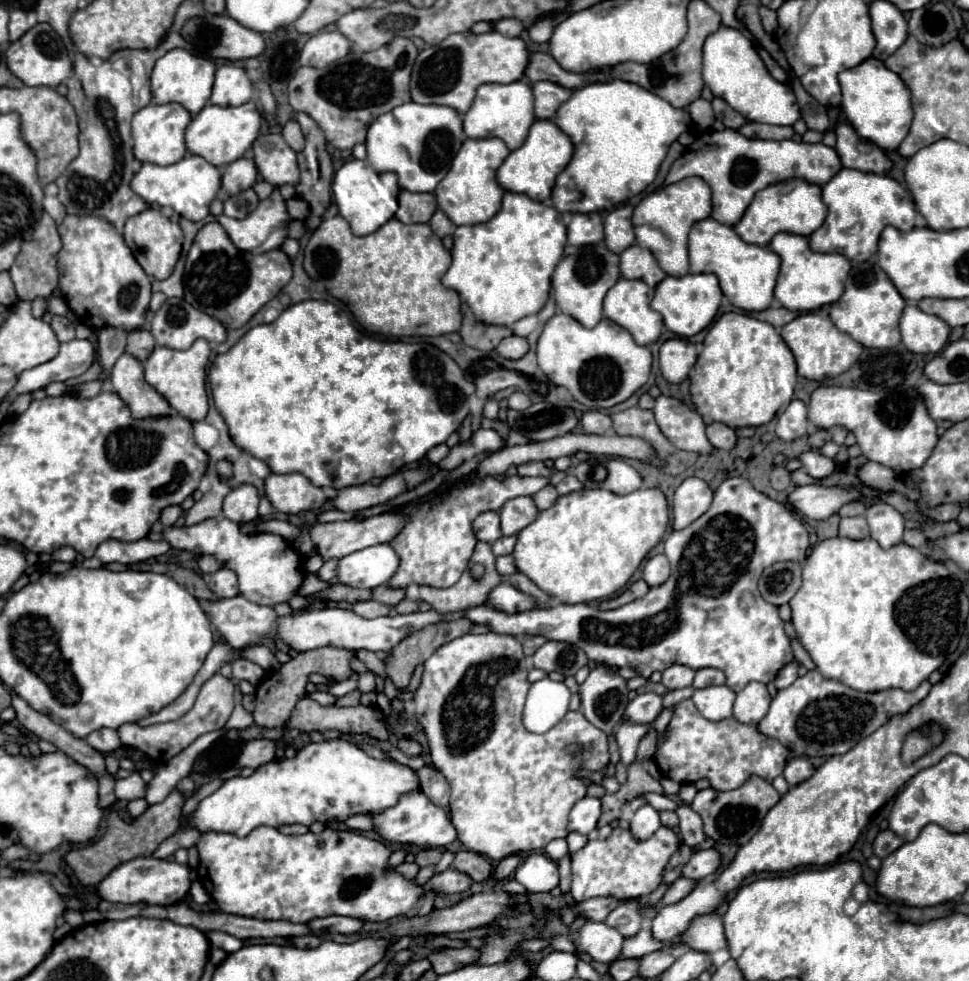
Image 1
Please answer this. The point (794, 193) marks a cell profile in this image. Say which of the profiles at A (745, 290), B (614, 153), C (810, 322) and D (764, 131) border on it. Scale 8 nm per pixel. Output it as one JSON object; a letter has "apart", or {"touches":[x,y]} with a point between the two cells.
{"A":{"touches":[744,240]},"B":"apart","C":"apart","D":"apart"}

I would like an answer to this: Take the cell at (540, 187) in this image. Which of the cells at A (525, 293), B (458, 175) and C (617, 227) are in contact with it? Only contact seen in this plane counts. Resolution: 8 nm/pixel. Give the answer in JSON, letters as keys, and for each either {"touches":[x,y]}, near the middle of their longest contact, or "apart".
{"A":{"touches":[526,196]},"B":{"touches":[497,170]},"C":"apart"}

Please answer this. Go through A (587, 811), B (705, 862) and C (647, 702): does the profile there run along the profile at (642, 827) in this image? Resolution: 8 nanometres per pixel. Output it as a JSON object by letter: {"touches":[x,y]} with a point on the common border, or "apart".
{"A":"apart","B":"apart","C":"apart"}

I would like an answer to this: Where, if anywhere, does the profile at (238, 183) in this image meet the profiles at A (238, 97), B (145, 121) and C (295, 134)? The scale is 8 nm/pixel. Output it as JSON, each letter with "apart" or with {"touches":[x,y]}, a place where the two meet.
{"A":"apart","B":"apart","C":"apart"}

